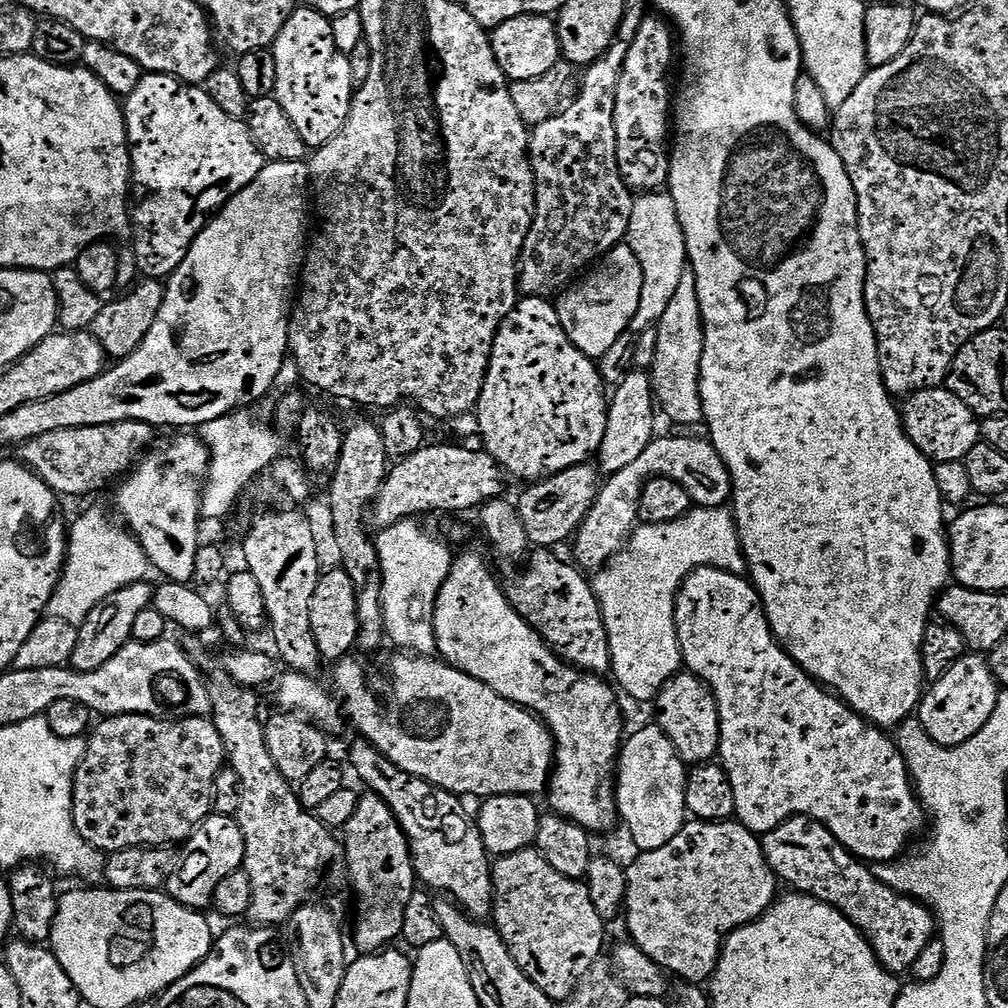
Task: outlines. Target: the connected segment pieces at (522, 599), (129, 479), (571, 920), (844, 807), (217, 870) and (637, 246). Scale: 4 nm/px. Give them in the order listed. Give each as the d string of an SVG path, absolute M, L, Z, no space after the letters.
M552 550L533 551L521 572L503 577L504 592L520 617L569 664L588 674L607 673L612 666L612 654L596 592L589 577L584 577L587 575L575 563L567 564L556 554Z
M180 434L165 448L149 451L140 463L128 473L116 492L116 508L124 515L123 523L144 547L153 569L158 570L174 584L186 584L195 574L195 556L202 545L202 493L208 479L208 446L196 434Z
M535 847L523 848L509 856L499 857L492 866L492 913L494 926L506 942L510 954L521 970L554 1002L572 996L578 982L601 959L606 921L594 910L590 890L584 880L571 880L554 870Z
M696 568L684 579L680 593L676 596L676 629L678 642L684 655L683 667L696 676L701 676L716 696L720 711L720 751L719 763L730 778L730 786L734 790L735 819L745 824L752 832L763 834L785 824L792 816L810 816L825 824L829 830L847 848L865 862L887 862L905 855L908 843L926 828L926 813L923 803L916 794L912 777L908 775L908 763L904 761L900 747L885 729L869 724L863 716L853 712L839 696L833 694L823 684L812 679L802 671L800 665L780 646L779 640L772 635L772 627L768 625L768 615L764 612L764 604L760 594L752 585L751 579L735 572L727 572L721 568Z
M207 816L196 827L196 831L183 841L178 852L176 871L166 881L167 895L187 908L211 909L214 890L218 890L218 882L222 882L222 878L230 874L241 871L243 862L244 839L240 823L230 816Z
M667 191L646 192L633 199L626 242L642 266L642 298L630 325L631 331L639 334L659 325L666 306L670 306L670 298L674 298L674 290L678 290L678 282L682 282L682 274L689 267L688 247L678 210Z

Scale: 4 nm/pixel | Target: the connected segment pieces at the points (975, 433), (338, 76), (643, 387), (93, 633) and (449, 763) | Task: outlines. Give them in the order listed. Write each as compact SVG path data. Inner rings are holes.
M944 386L913 392L903 401L902 419L914 446L918 446L920 453L936 464L963 460L976 444L981 443L980 420L976 413Z
M297 7L270 50L278 62L276 100L282 102L282 110L290 114L294 127L302 133L302 138L306 138L309 149L321 148L342 130L354 95L350 62L335 45L332 20L313 8Z
M634 368L615 387L609 401L606 434L603 435L603 444L598 453L598 464L605 475L612 475L630 466L646 450L656 437L656 416L658 408L651 375Z
M148 582L134 583L116 590L109 597L103 598L89 612L89 616L79 626L78 646L74 646L74 654L70 666L75 672L98 670L98 666L106 666L118 650L122 650L132 640L134 621L138 614L146 610L152 603L153 585Z
M419 654L396 655L400 656L396 656L392 660L392 689L388 692L388 704L383 704L376 697L376 692L368 685L368 676L364 673L364 668L358 661L352 660L353 658L345 658L333 667L336 668L332 672L332 680L336 683L336 692L348 703L348 712L352 715L352 724L360 731L357 733L363 739L370 741L382 754L386 754L386 758L390 758L390 762L394 762L394 766L398 766L408 776L422 778L434 786L445 788L447 792L456 793L461 798L469 798L468 796L480 796L479 798L489 796L535 797L536 792L543 793L547 789L554 767L554 741L552 733L548 731L548 727L544 725L543 720L533 716L527 708L521 708L520 705L502 698L497 692L490 690L490 686L478 682L473 676L468 676L465 672L461 672L459 668L453 668L451 664L443 659Z

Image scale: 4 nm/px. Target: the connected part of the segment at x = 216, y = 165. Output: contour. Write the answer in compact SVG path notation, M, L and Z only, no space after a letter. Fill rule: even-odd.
M149 72L138 82L137 88L130 93L122 104L124 110L124 121L128 131L128 149L132 151L132 183L130 185L130 228L136 232L136 257L134 263L141 277L149 280L163 281L182 266L182 262L188 253L188 247L198 238L200 231L206 227L210 214L215 214L224 207L228 201L234 199L243 188L250 186L254 178L264 169L266 163L264 155L258 150L254 138L250 134L247 123L238 118L230 118L218 107L218 102L210 98L207 90L200 86L185 84L183 80L177 80L174 76Z

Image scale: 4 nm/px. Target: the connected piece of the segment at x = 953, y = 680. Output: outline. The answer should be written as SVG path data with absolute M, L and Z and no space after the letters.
M966 654L954 662L954 666L950 666L942 678L931 681L930 687L921 695L918 709L920 725L938 746L958 746L974 738L974 734L978 734L978 730L990 722L990 714L994 714L994 706L998 706L1001 691L989 661L980 654Z

